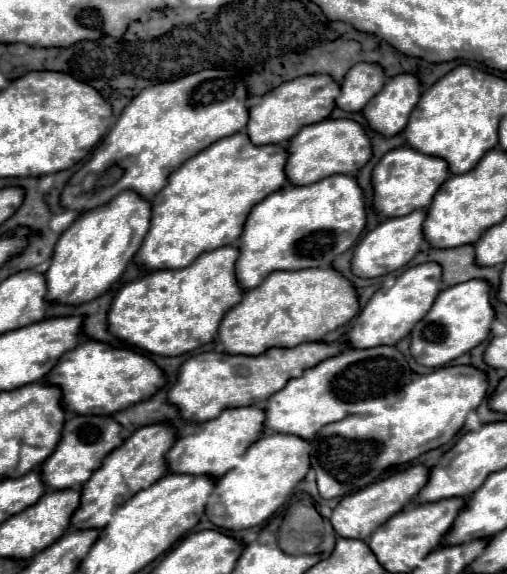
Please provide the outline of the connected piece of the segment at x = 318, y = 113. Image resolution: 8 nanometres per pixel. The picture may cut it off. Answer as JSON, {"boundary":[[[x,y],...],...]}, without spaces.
{"boundary":[[[304,75],[292,79],[274,91],[266,93],[256,105],[250,107],[250,121],[246,127],[248,137],[254,145],[270,145],[270,143],[286,143],[290,141],[304,125],[312,125],[316,121],[324,121],[330,117],[336,107],[336,97],[340,95],[340,83],[330,75]]]}

